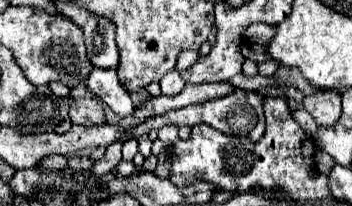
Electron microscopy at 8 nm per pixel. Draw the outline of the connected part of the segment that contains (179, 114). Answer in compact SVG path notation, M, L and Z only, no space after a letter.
M235 89L233 93L229 93L227 97L221 97L221 99L211 99L211 101L205 101L205 103L197 103L197 105L187 105L183 109L177 109L177 111L171 111L167 115L159 115L159 117L153 117L141 125L137 125L133 131L131 131L131 137L139 137L143 133L149 133L151 129L159 129L163 125L197 125L197 123L207 123L215 129L219 129L221 133L227 133L227 135L239 135L239 137L249 137L251 141L259 141L261 135L263 135L263 95L259 93L253 93L253 91L243 91L243 89Z

